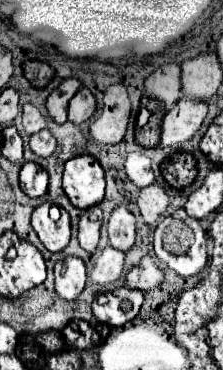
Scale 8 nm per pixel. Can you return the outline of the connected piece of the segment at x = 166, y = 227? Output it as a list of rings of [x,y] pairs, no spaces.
[[[179,208],[177,212],[165,216],[157,224],[153,246],[155,246],[157,258],[165,266],[169,266],[171,270],[175,270],[179,276],[195,276],[207,264],[207,250],[205,250],[207,248],[207,236],[205,236],[205,230],[201,228],[199,220],[187,216],[187,212],[183,208]]]

